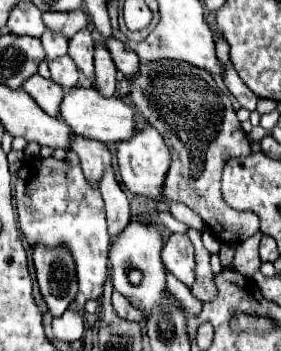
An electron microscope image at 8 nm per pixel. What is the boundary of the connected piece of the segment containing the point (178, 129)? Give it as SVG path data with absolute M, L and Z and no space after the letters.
M160 60L160 62L140 64L140 74L136 78L132 78L130 82L132 82L130 96L132 96L134 108L140 114L144 114L144 118L150 122L150 126L154 126L162 134L168 148L172 150L172 164L170 164L170 170L168 170L168 176L164 182L164 196L172 202L182 202L182 204L190 206L194 212L198 212L202 216L202 220L206 222L206 228L212 234L216 234L218 240L224 244L236 244L236 242L246 240L252 234L256 234L256 226L260 226L258 216L254 212L238 212L238 210L230 208L222 198L220 180L222 180L224 164L230 158L248 156L252 150L250 150L246 132L242 130L240 120L236 118L230 98L224 96L224 100L222 100L222 92L218 88L218 84L214 82L214 78L206 70L196 68L192 64L178 62L178 60L172 60L172 62Z

